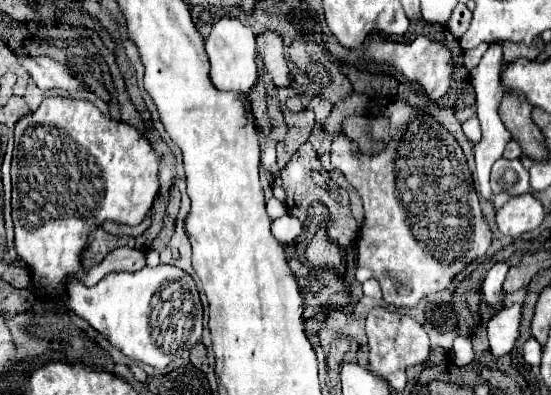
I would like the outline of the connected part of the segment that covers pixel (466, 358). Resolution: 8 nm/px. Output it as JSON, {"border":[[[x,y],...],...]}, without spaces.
{"border":[[[458,336],[452,344],[452,350],[450,350],[450,358],[456,366],[466,366],[472,362],[474,358],[474,352],[472,352],[472,342],[470,338],[464,338],[464,336]]]}

